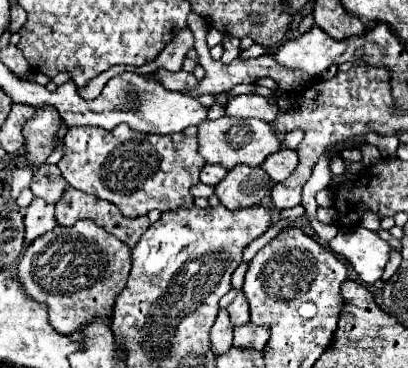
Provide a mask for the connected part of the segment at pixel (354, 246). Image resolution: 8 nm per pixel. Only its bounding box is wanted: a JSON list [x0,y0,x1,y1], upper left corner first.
[329,226,391,284]

